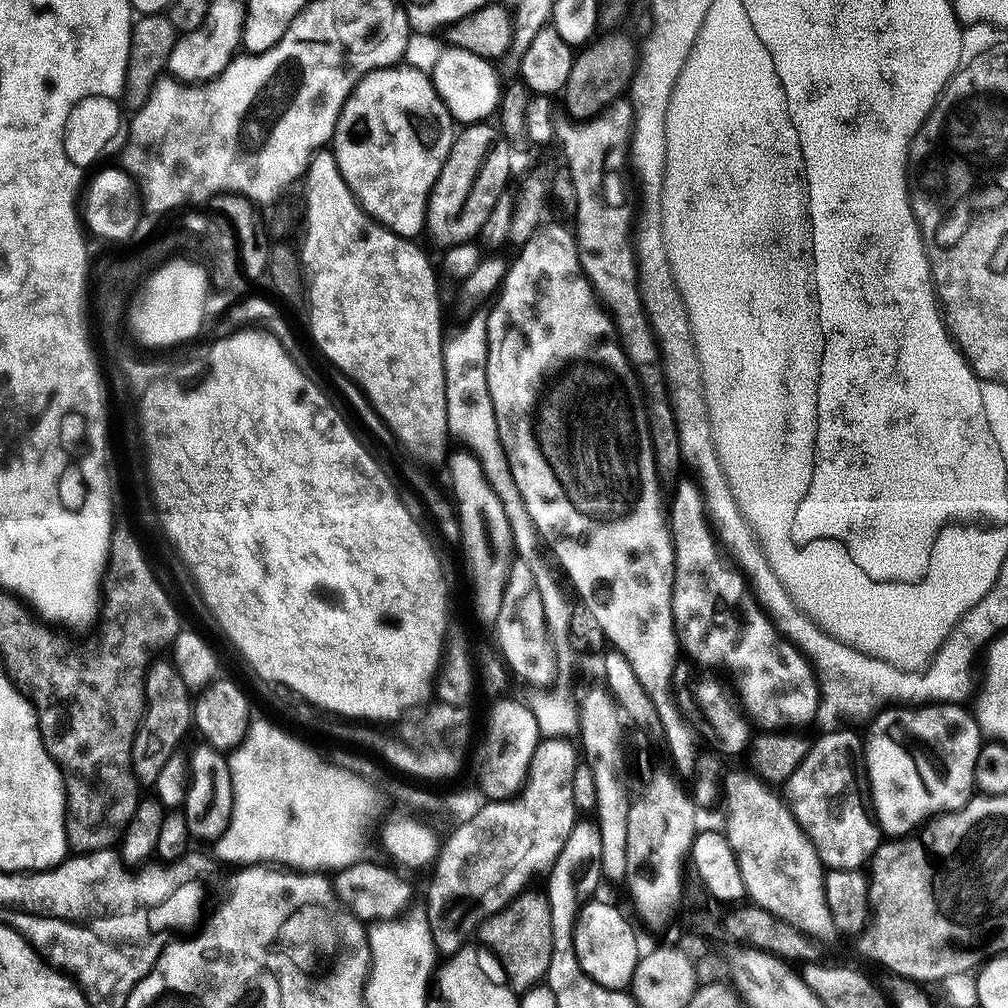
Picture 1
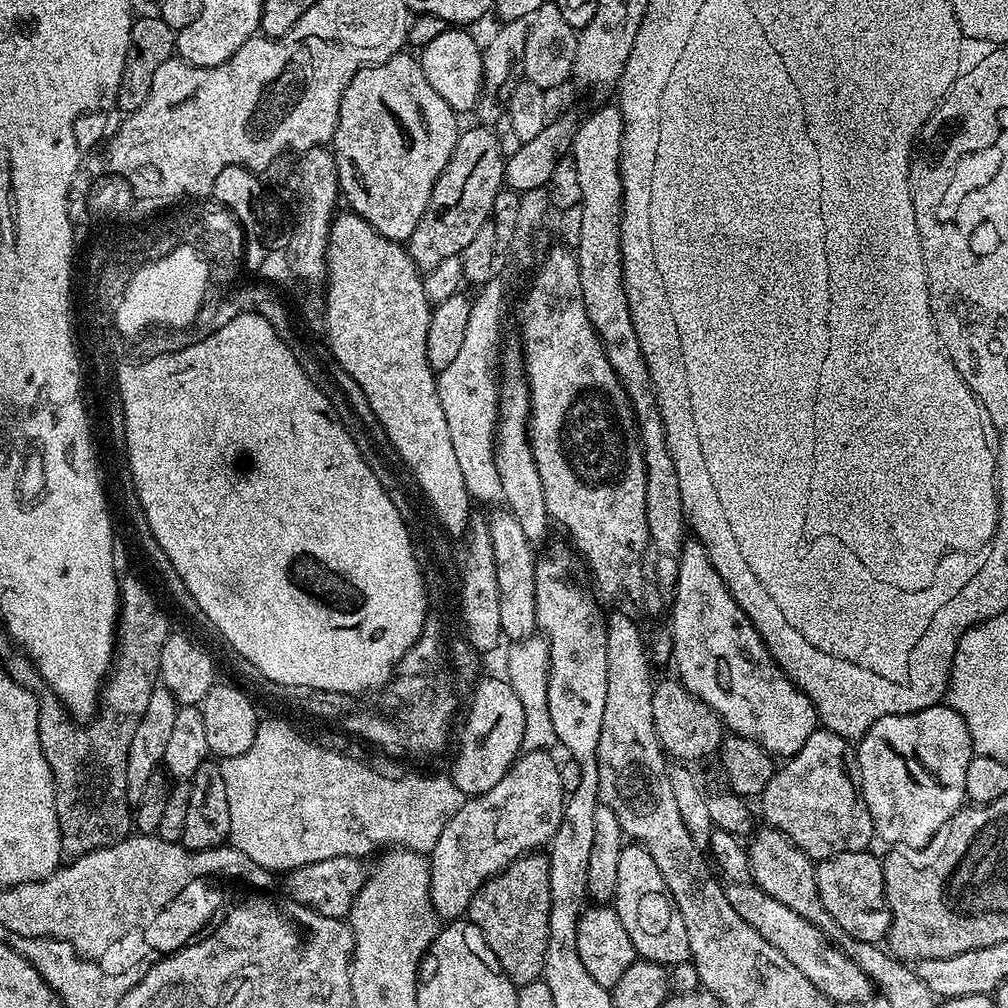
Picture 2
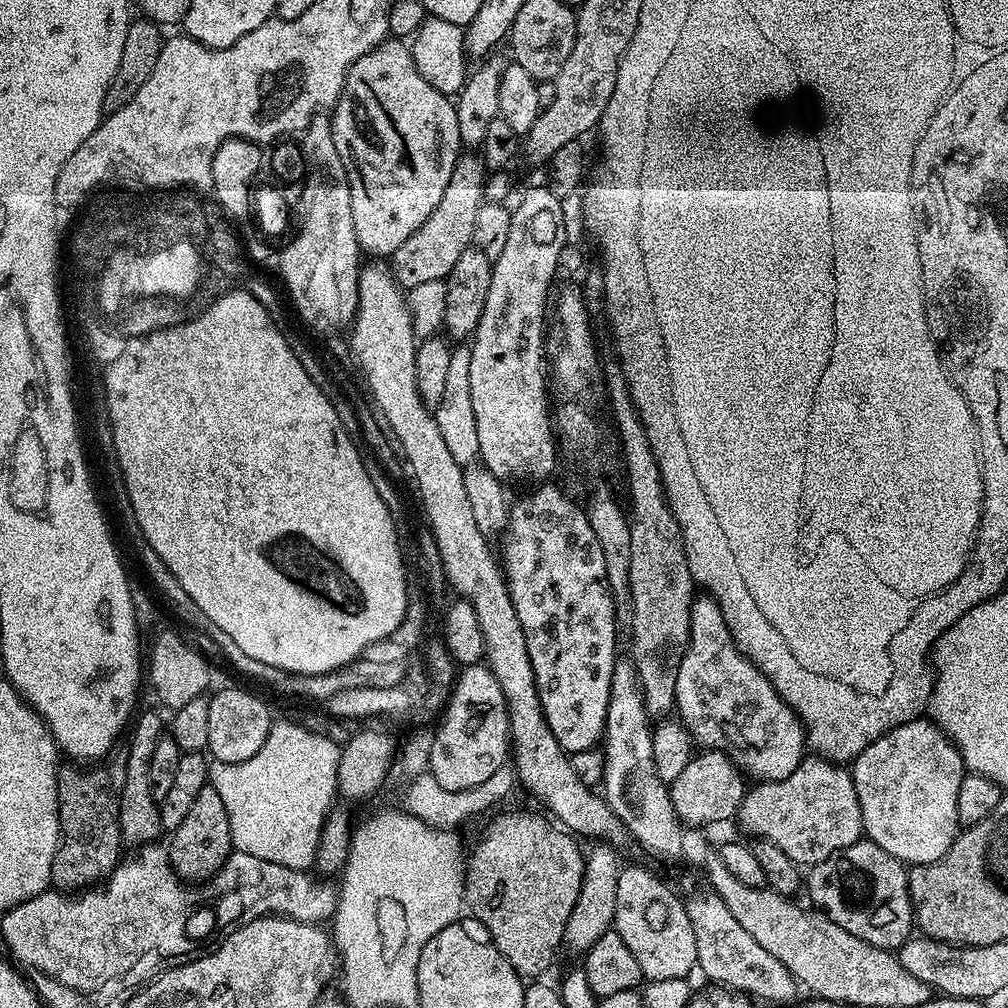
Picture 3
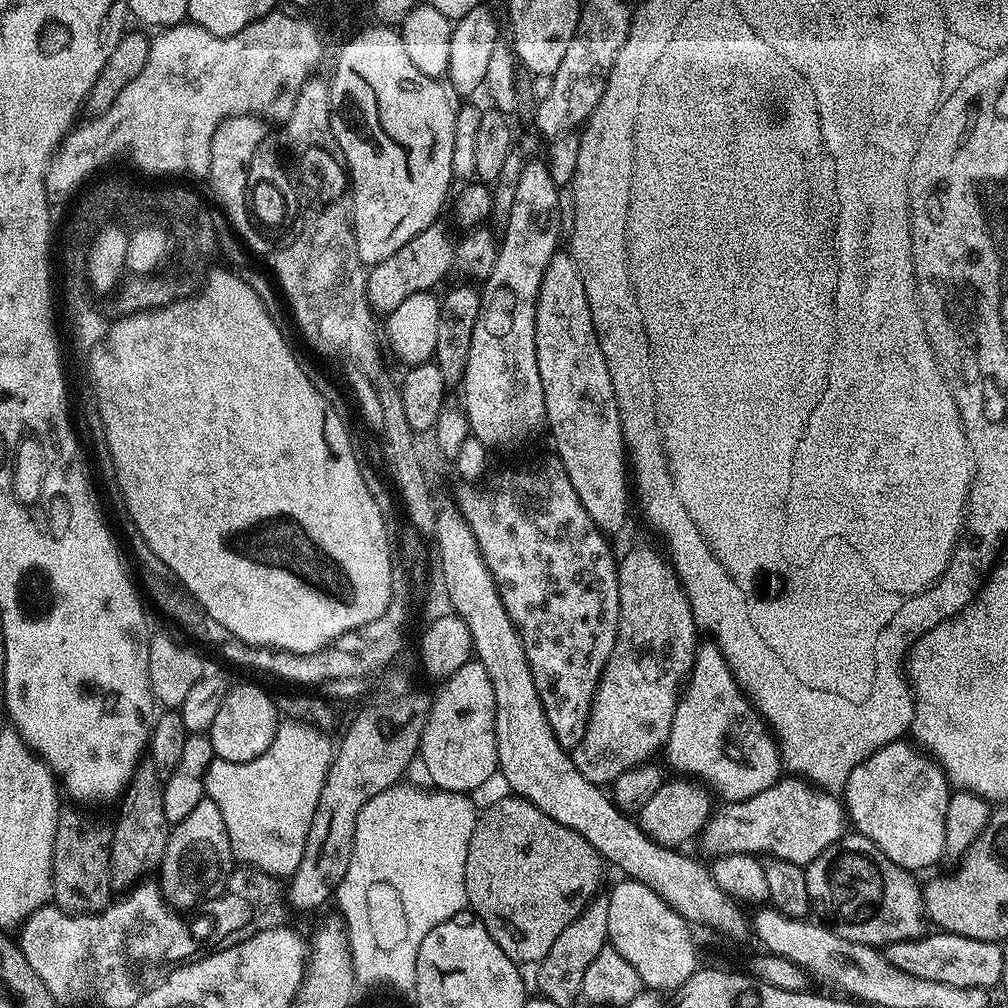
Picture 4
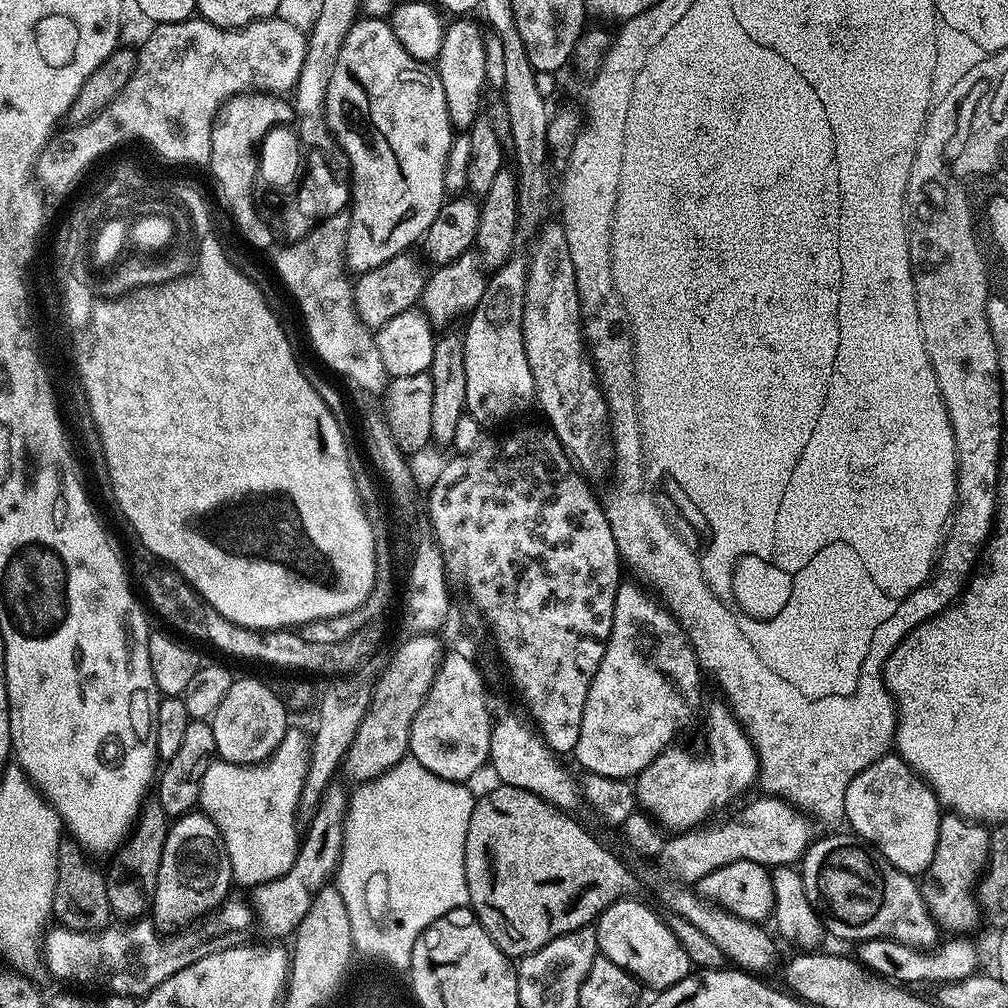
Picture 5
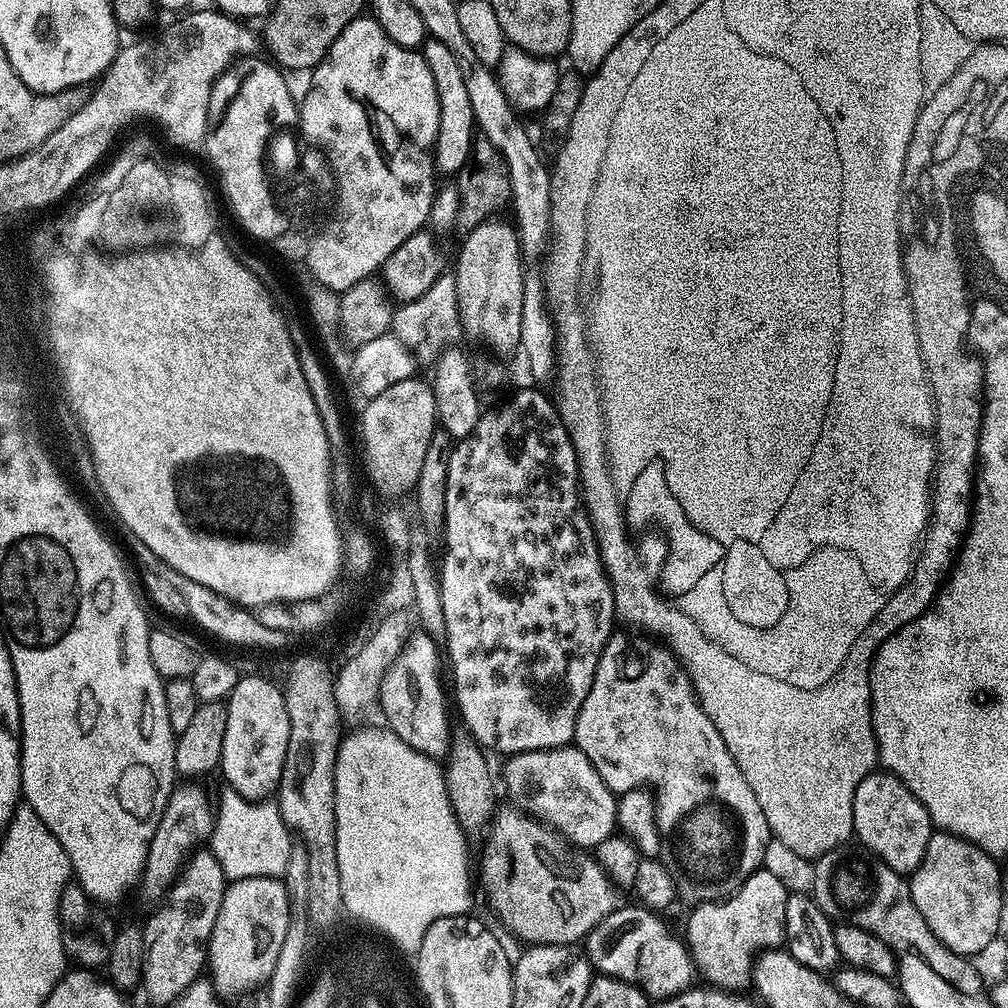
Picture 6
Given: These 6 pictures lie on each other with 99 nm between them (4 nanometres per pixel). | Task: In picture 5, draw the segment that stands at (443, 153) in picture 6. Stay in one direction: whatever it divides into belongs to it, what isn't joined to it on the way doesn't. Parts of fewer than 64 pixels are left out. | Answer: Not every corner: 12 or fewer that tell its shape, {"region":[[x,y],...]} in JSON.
{"region":[[472,18],[444,30],[434,67],[453,129],[482,115],[485,33]]}

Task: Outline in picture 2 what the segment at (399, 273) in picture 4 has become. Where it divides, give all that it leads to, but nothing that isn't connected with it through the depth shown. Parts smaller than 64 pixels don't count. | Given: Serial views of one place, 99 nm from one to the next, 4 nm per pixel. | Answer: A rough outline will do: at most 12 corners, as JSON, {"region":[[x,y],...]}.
{"region":[[491,127],[459,133],[406,241],[421,273],[466,250],[505,187]]}

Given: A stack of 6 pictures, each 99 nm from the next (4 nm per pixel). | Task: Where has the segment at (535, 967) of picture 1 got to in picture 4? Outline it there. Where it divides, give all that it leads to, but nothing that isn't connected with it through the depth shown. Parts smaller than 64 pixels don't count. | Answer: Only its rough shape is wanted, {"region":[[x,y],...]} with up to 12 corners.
{"region":[[515,794],[476,817],[467,907],[521,965],[606,861]]}

